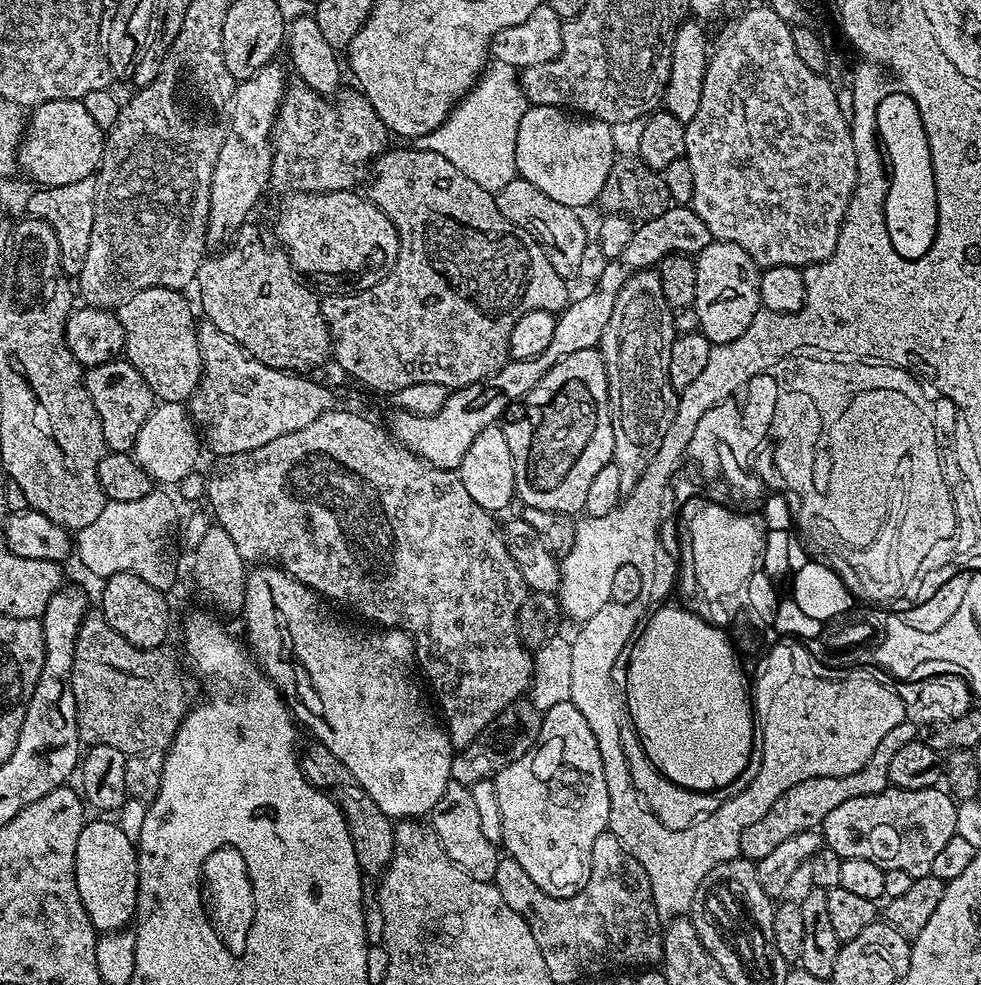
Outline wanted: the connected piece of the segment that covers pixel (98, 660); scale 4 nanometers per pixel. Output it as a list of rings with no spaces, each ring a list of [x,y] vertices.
[[[90,610],[85,613],[80,629],[76,635],[76,645],[74,646],[74,666],[71,670],[71,689],[74,690],[74,698],[76,702],[76,725],[80,731],[81,741],[87,747],[96,747],[98,745],[111,746],[114,750],[122,750],[125,756],[138,755],[148,751],[167,750],[172,744],[172,739],[176,736],[176,731],[180,729],[180,723],[188,715],[193,707],[192,700],[192,684],[188,681],[189,673],[179,668],[177,658],[164,649],[142,649],[134,647],[122,634],[118,634],[116,630],[105,620],[105,616],[99,610]]]

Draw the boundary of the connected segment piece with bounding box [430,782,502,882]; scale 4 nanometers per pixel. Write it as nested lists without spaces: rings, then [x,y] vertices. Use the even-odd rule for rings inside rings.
[[[449,782],[442,798],[438,798],[438,802],[432,807],[430,827],[446,858],[450,858],[454,866],[466,870],[466,874],[470,874],[470,878],[475,880],[495,881],[498,862],[502,856],[497,845],[492,844],[486,834],[482,834],[482,821],[478,818],[474,794],[469,785]]]

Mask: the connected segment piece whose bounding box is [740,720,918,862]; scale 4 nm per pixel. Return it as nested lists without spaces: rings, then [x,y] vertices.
[[[903,720],[882,742],[878,742],[878,750],[868,759],[868,764],[862,766],[862,770],[854,770],[854,774],[845,776],[827,776],[826,778],[810,778],[806,782],[798,782],[798,786],[790,786],[786,794],[782,794],[766,810],[763,818],[758,818],[758,822],[753,822],[751,826],[746,826],[740,835],[740,856],[745,860],[753,862],[766,858],[766,854],[771,854],[786,838],[794,838],[794,834],[802,834],[819,829],[824,823],[826,814],[831,814],[837,806],[842,806],[842,802],[850,802],[850,798],[862,798],[870,794],[884,792],[890,786],[888,782],[888,771],[890,761],[894,759],[894,754],[906,746],[906,742],[917,739],[917,725],[911,724],[908,720]]]

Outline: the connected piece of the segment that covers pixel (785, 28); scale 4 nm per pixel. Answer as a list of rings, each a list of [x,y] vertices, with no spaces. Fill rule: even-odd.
[[[752,8],[736,24],[736,29],[720,44],[716,53],[711,53],[702,82],[702,98],[698,112],[685,123],[685,150],[683,159],[688,160],[688,172],[692,175],[692,201],[690,207],[698,218],[708,227],[713,240],[734,242],[750,254],[750,258],[761,269],[790,264],[807,266],[821,264],[834,254],[838,234],[842,230],[844,215],[852,192],[856,189],[856,147],[852,141],[852,125],[849,117],[840,109],[840,100],[832,89],[827,75],[820,75],[810,70],[795,50],[792,28],[789,21],[783,20],[779,11],[772,8]]]

